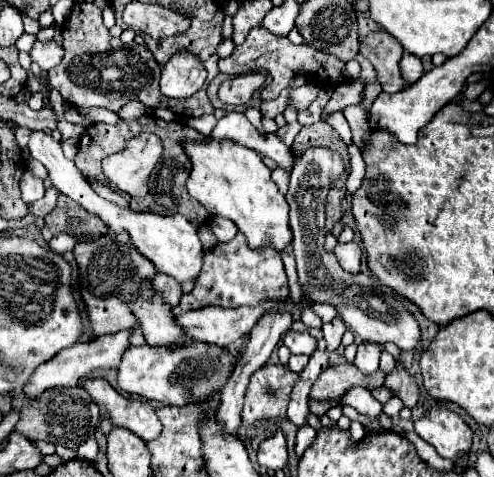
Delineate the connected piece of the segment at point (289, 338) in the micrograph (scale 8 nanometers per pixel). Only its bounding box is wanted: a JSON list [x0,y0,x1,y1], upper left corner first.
[283,331,317,355]

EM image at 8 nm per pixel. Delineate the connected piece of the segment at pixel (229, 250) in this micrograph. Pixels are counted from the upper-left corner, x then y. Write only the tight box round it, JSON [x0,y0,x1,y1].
[173,233,289,315]

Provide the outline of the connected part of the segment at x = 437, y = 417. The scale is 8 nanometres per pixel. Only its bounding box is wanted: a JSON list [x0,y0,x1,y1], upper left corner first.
[415,407,473,461]

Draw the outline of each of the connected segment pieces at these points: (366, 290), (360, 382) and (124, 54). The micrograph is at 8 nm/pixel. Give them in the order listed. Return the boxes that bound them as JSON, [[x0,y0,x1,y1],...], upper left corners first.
[[287,149,421,351],[309,363,386,399],[51,3,219,117]]

